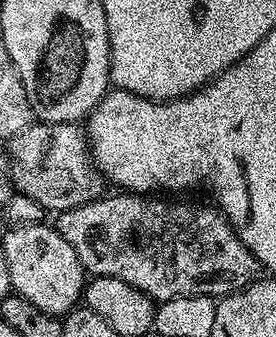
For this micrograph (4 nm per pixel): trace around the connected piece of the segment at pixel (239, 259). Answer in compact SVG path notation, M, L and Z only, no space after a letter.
M129 191L115 194L115 197L103 195L97 201L89 201L57 214L57 231L72 247L72 251L76 251L87 274L120 279L144 291L158 303L188 295L221 299L227 293L244 288L249 281L259 276L258 260L252 251L248 251L248 247L244 247L222 210L213 204L193 205L190 201L182 201L186 199L166 200L158 195L139 195Z

